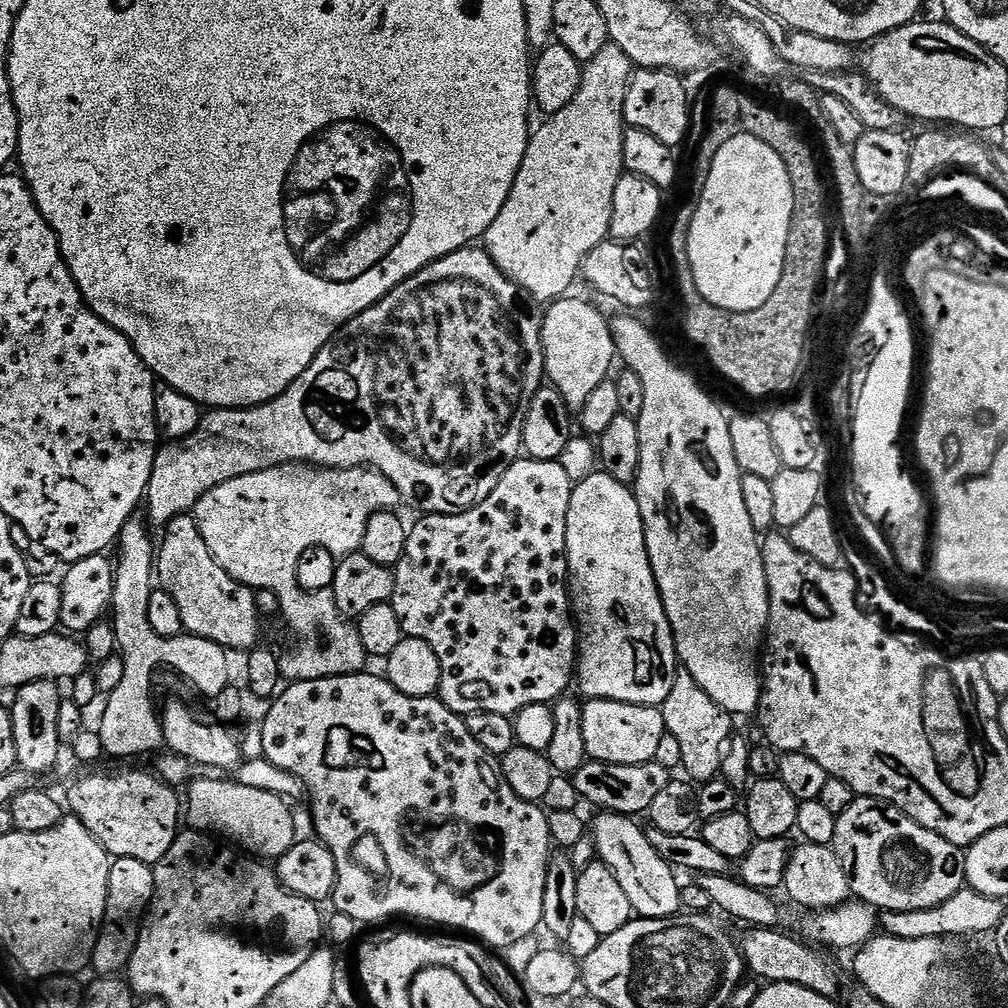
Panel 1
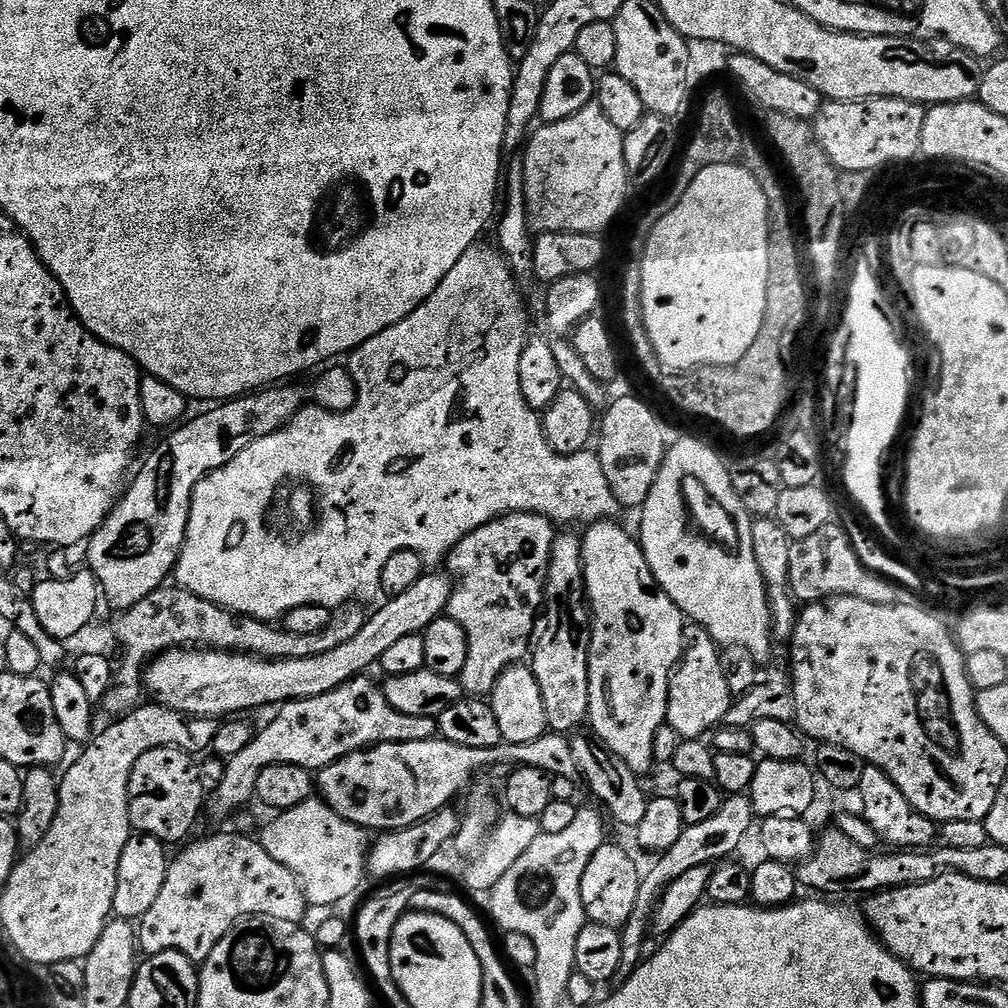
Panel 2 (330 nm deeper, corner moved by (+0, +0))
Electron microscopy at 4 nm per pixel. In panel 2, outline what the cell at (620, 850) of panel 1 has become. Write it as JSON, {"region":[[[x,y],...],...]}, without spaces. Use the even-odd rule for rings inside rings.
{"region":[[[551,730],[543,736],[534,738],[534,742],[501,743],[493,748],[467,748],[443,738],[430,740],[411,740],[401,744],[373,744],[358,752],[350,752],[330,766],[319,769],[318,796],[330,805],[344,820],[349,820],[359,828],[371,830],[395,830],[420,824],[427,816],[440,812],[453,803],[452,799],[463,793],[473,783],[472,775],[490,769],[495,763],[506,762],[513,766],[537,768],[547,772],[553,778],[561,776],[564,780],[577,779],[580,767],[574,758],[572,741],[567,735]]]}

